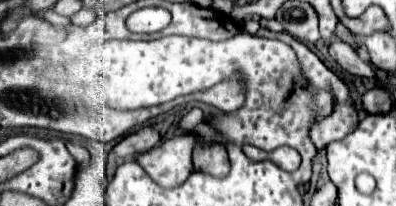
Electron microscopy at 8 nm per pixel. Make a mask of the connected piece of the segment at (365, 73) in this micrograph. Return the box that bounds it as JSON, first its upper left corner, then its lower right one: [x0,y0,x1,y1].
[328,42,374,78]

